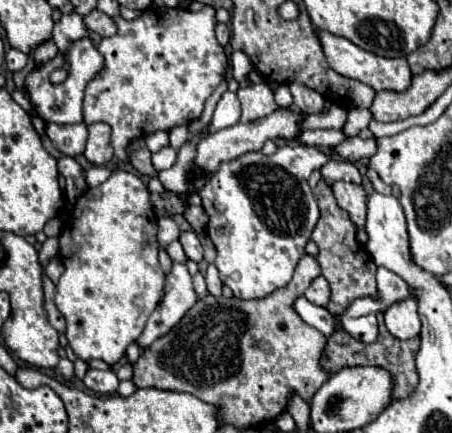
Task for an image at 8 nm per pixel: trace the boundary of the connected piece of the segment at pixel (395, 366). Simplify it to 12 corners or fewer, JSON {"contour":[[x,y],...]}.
{"contour":[[379,313],[373,345],[345,331],[329,337],[321,365],[379,365],[395,379],[393,399],[417,387],[419,337],[399,341]]}

